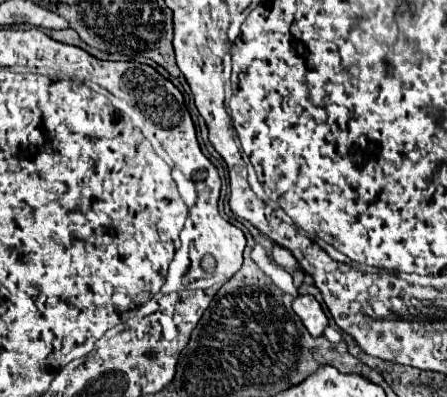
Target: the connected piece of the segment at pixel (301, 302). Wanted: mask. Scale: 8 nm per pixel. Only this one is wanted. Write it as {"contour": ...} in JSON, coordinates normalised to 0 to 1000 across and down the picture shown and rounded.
{"contour":[[[667,743],[653,763],[653,778],[676,804],[698,849],[716,849],[734,824],[734,798],[698,743]]]}

